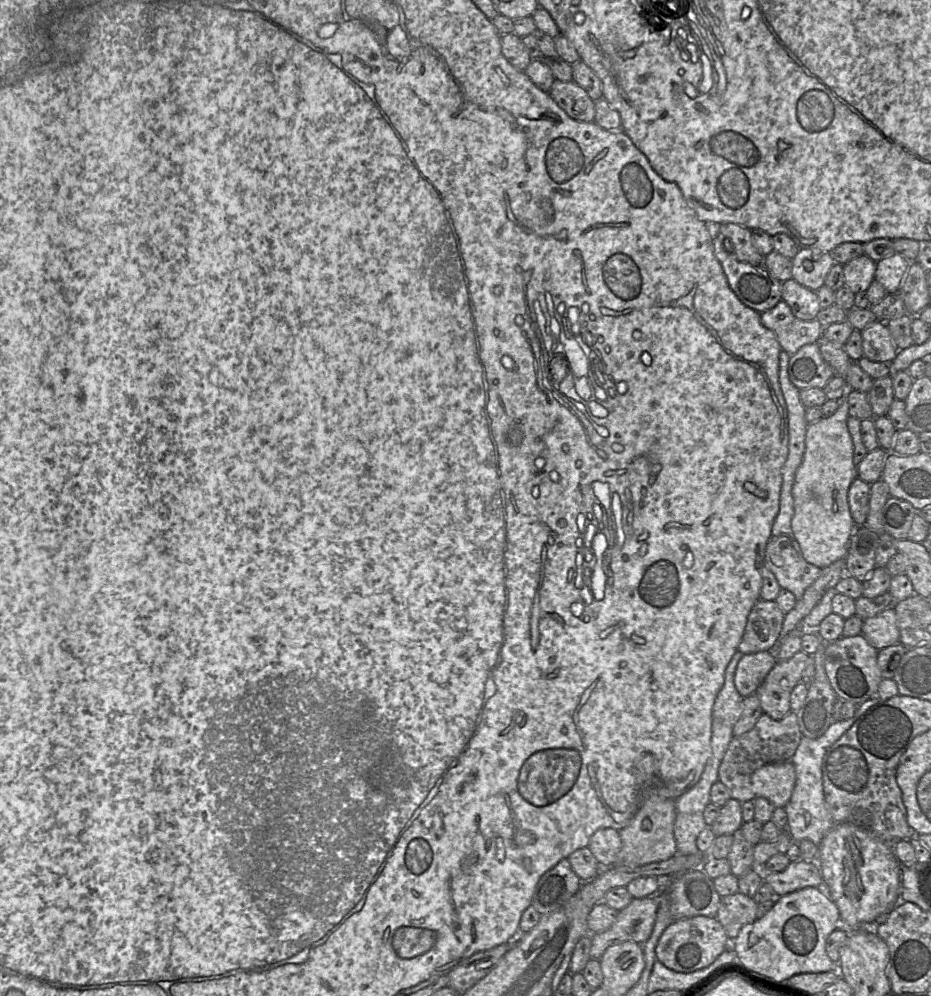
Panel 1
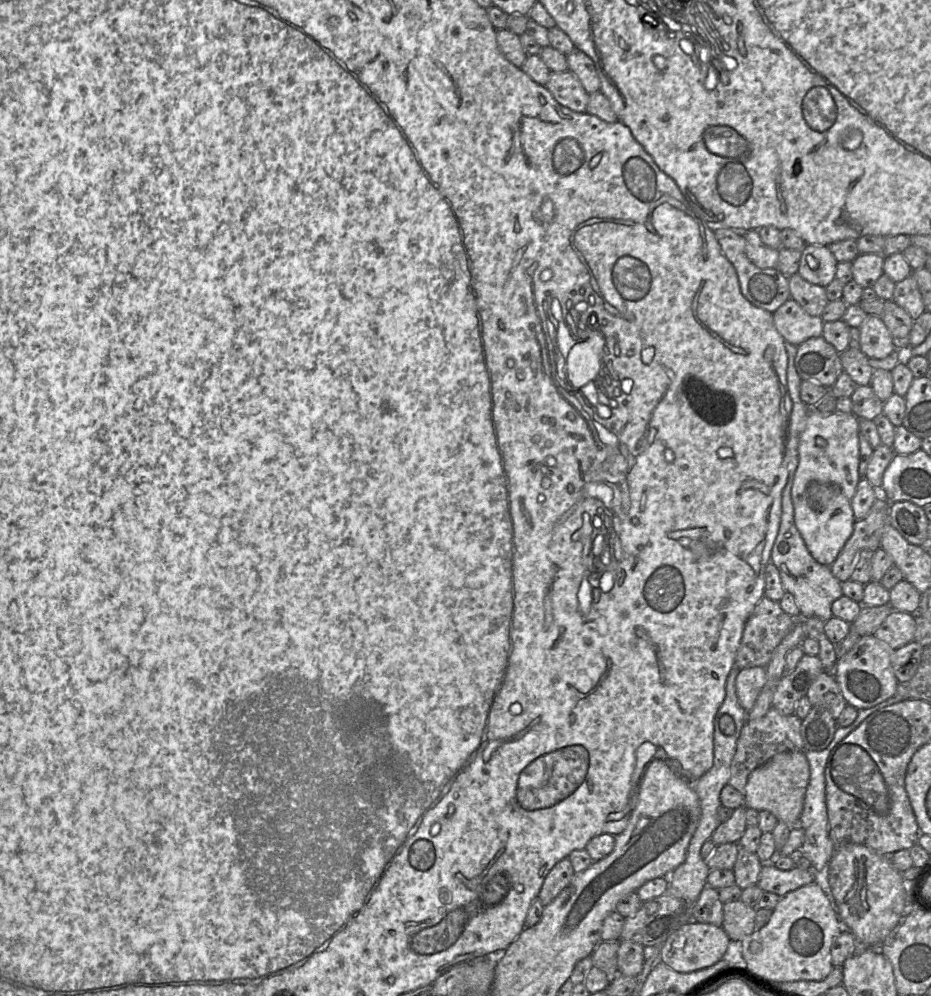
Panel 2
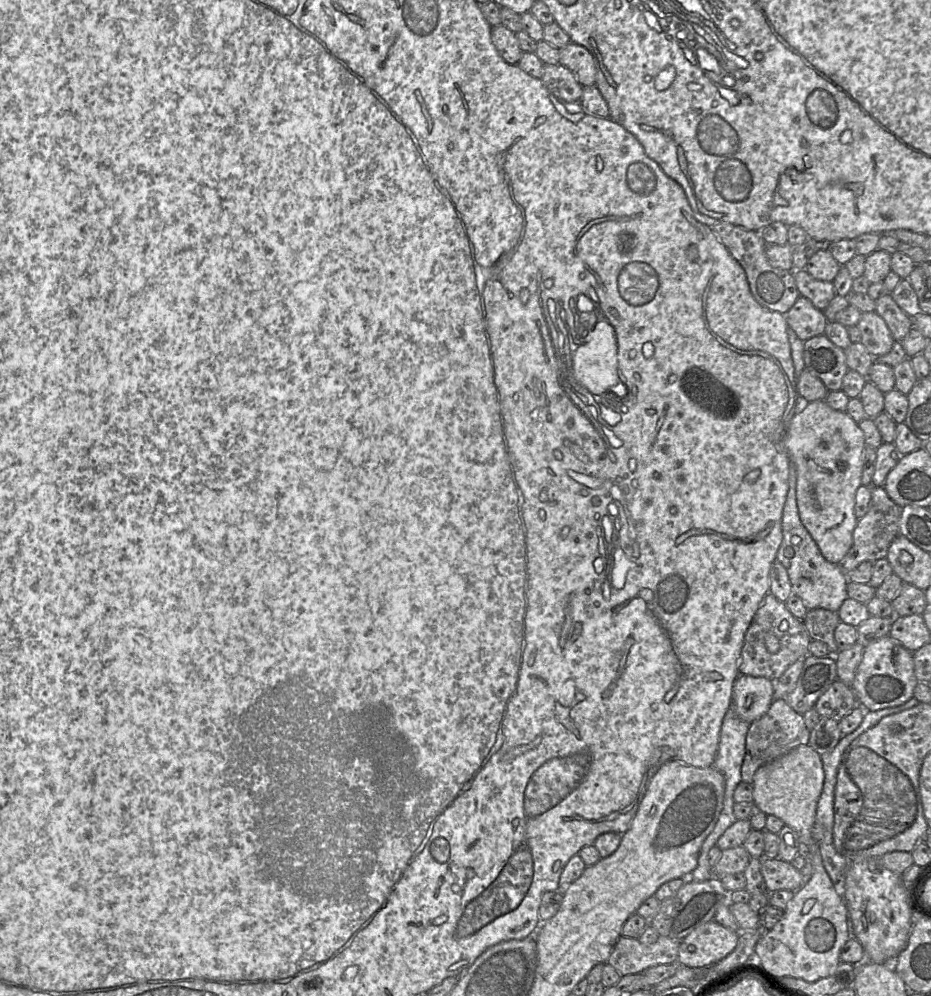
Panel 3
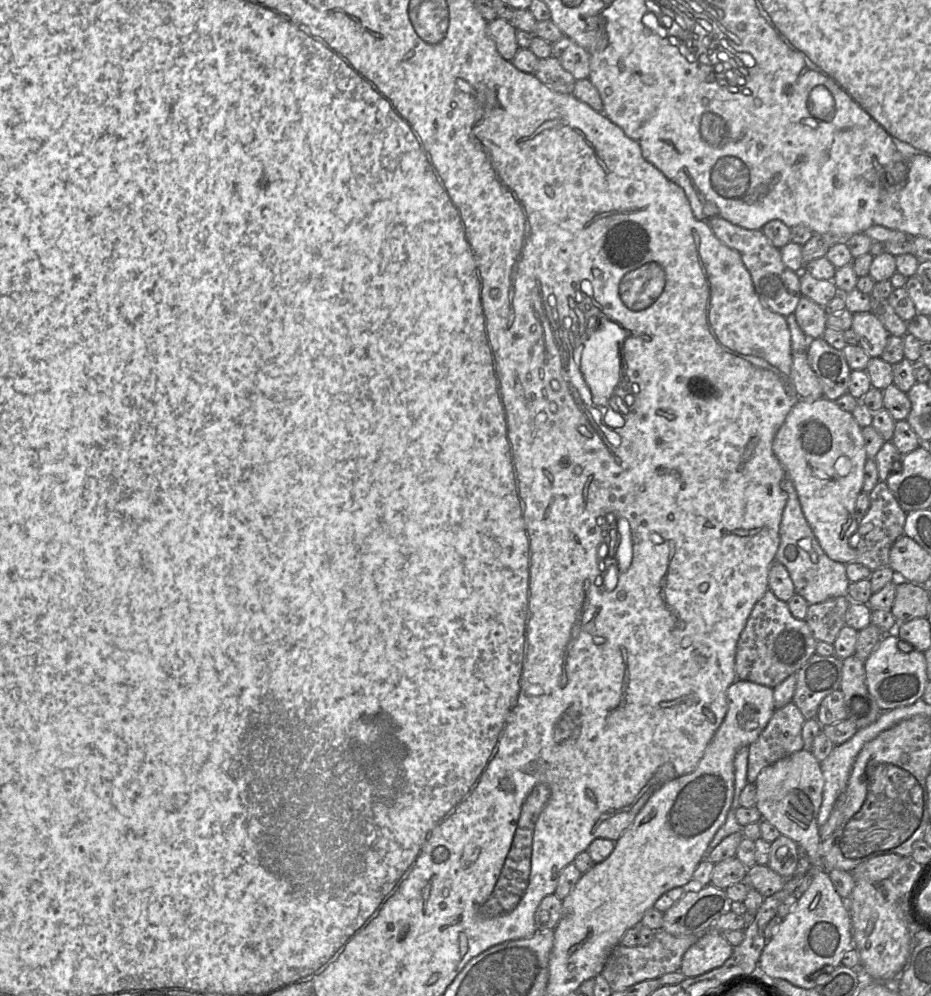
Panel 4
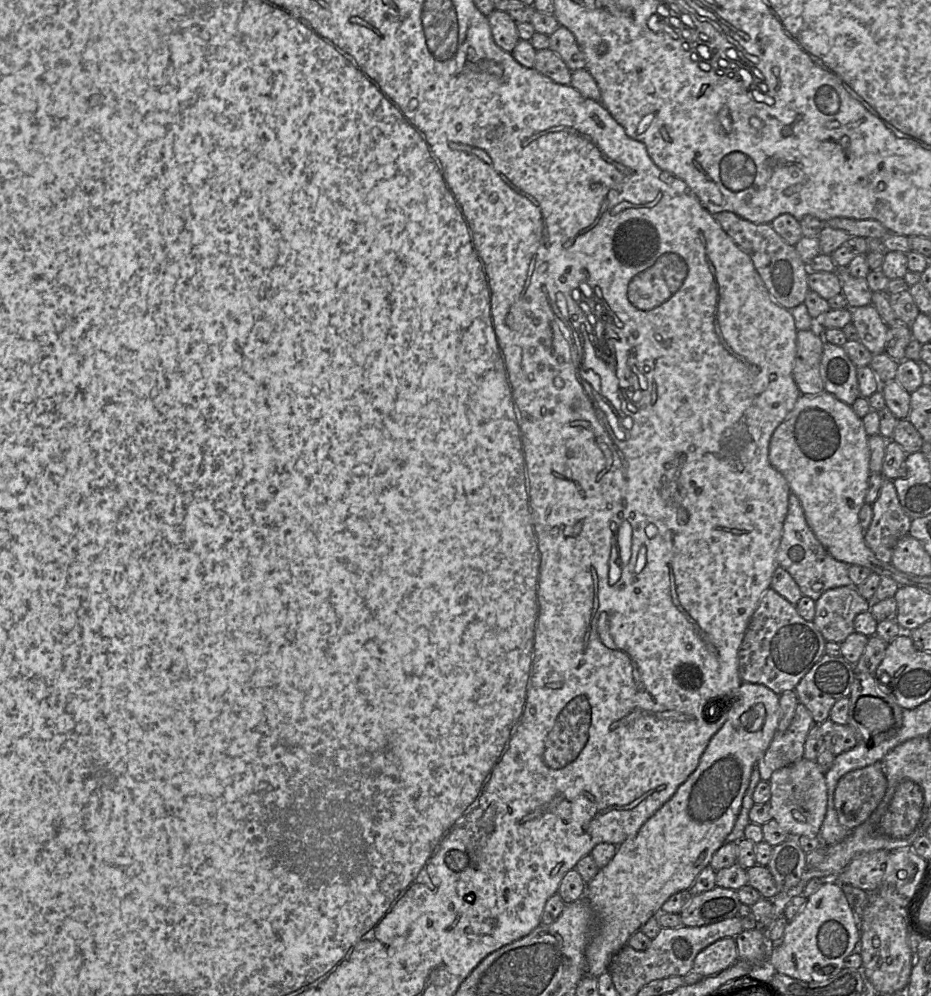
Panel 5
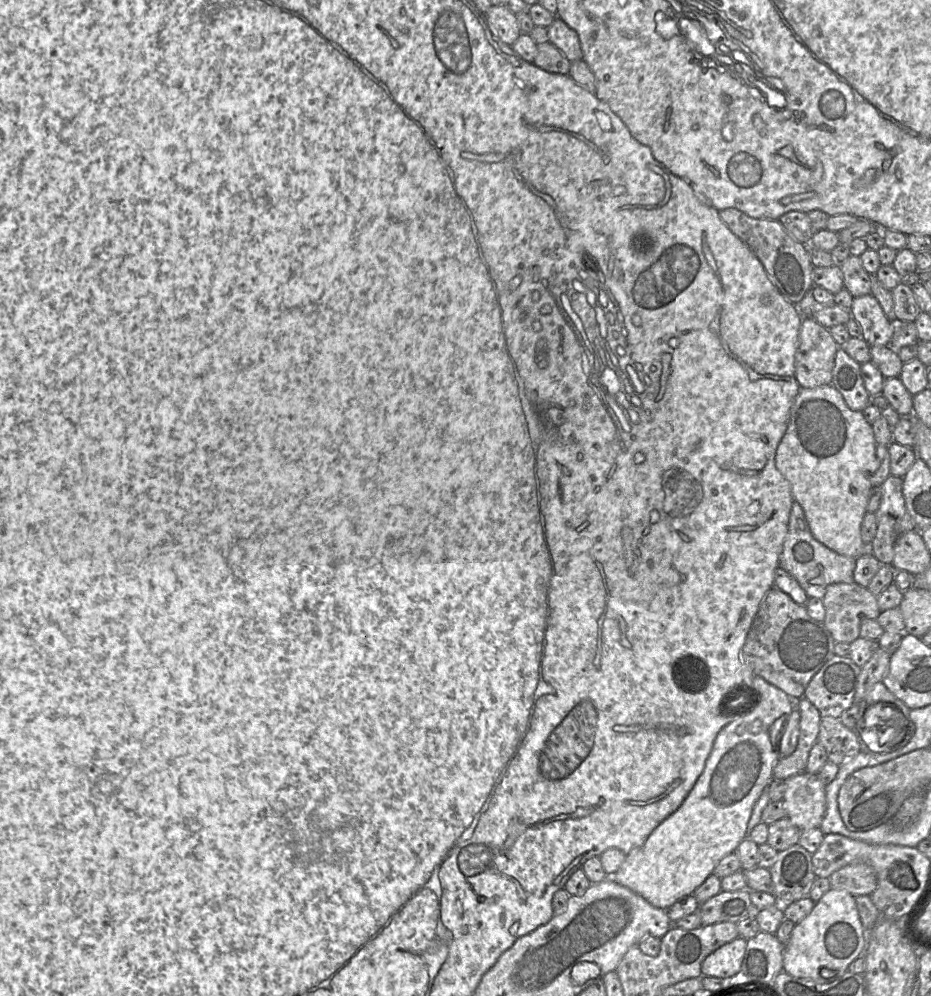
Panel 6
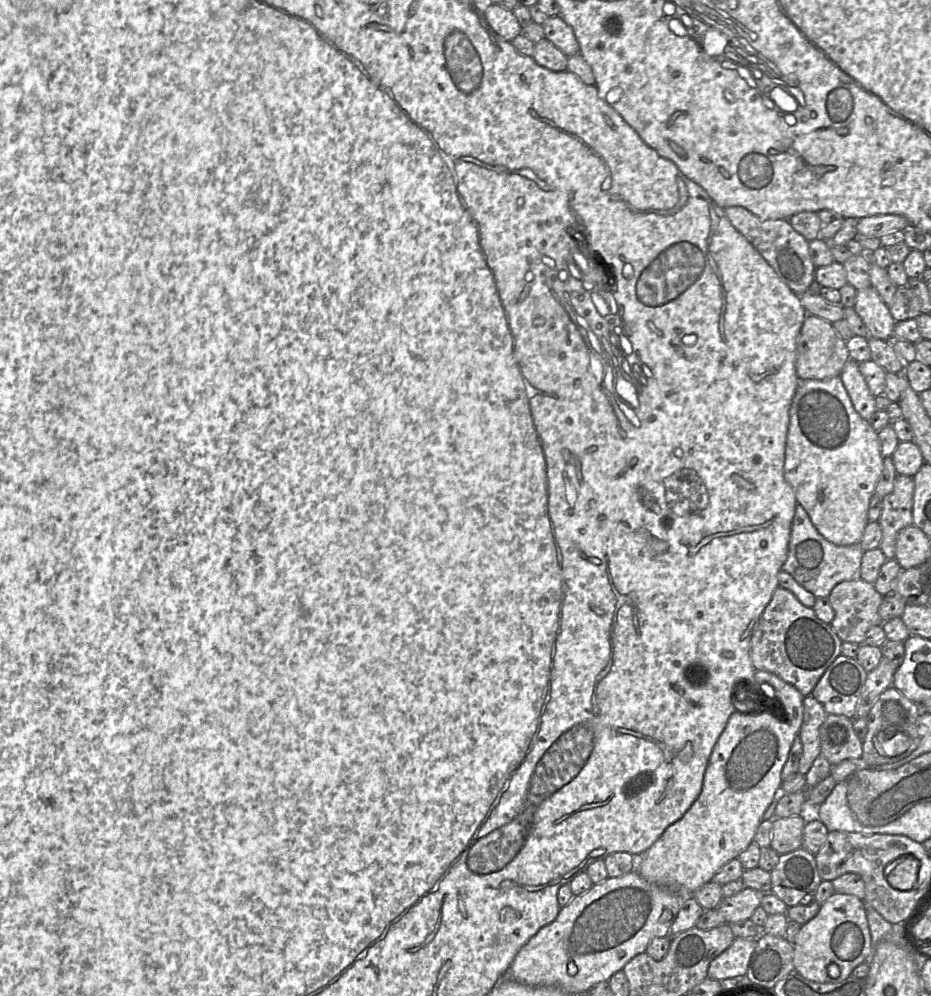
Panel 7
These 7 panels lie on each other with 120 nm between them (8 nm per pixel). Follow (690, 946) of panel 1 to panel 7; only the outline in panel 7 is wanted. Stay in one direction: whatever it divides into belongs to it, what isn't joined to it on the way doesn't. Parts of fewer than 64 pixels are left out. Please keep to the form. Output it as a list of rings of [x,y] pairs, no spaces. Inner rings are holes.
[[[735,938],[731,946],[711,961],[707,977],[724,980],[746,975],[757,938]]]

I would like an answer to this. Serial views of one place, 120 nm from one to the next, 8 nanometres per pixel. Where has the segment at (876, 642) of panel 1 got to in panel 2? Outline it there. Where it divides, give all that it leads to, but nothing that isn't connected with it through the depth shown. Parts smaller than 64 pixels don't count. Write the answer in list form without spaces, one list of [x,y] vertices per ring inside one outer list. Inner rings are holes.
[[[893,610],[873,635],[896,650],[914,641],[915,630],[914,615]]]

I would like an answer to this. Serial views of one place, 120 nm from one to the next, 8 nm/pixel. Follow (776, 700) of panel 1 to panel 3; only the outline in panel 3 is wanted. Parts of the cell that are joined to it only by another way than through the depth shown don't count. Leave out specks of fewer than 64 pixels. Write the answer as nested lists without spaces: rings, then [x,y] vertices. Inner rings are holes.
[[[807,655],[801,674],[792,692],[784,700],[799,714],[814,708],[818,698],[838,680],[834,656]]]

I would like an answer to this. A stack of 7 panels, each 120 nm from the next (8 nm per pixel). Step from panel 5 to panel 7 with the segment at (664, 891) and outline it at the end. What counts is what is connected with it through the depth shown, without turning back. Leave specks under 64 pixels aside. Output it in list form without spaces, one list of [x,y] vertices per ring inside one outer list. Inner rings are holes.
[[[756,670],[753,676],[753,681],[750,682],[751,686],[744,687],[744,690],[748,693],[754,693],[755,698],[761,697],[762,702],[753,703],[748,701],[748,710],[745,711],[743,709],[743,700],[739,702],[740,694],[738,690],[738,710],[731,714],[726,724],[725,729],[721,733],[718,738],[713,750],[711,752],[708,765],[706,767],[703,784],[701,788],[701,792],[697,799],[693,802],[691,807],[687,810],[687,812],[676,822],[671,824],[669,827],[665,829],[663,834],[640,856],[636,858],[636,871],[642,878],[646,881],[666,887],[671,891],[677,892],[682,896],[693,896],[693,893],[699,889],[704,884],[710,882],[713,876],[729,861],[732,859],[738,858],[738,856],[744,852],[748,846],[753,842],[755,833],[761,821],[763,820],[763,815],[767,808],[770,806],[774,799],[774,795],[780,791],[780,787],[782,784],[782,769],[787,761],[787,757],[793,741],[797,736],[799,736],[801,724],[803,721],[803,698],[804,696],[799,692],[799,690],[793,686],[792,684],[784,681],[777,675],[767,672]]]

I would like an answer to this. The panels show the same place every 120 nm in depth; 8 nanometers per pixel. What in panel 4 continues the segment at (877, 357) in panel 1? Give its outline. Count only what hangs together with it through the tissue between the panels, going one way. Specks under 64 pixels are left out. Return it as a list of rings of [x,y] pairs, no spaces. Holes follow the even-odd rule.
[[[872,312],[855,313],[852,328],[859,337],[858,345],[870,358],[882,355],[890,334]]]

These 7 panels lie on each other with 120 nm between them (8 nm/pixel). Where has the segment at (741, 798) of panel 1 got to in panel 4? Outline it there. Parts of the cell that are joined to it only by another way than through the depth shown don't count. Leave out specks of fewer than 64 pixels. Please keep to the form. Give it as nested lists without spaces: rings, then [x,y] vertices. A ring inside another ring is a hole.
[[[793,702],[774,710],[766,727],[749,745],[749,783],[755,783],[765,767],[803,749],[802,728],[805,721],[800,709]]]

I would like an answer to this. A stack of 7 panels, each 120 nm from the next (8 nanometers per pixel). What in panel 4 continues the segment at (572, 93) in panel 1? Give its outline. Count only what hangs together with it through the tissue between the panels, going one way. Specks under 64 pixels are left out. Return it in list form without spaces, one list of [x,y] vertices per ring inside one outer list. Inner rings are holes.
[[[553,56],[538,59],[533,74],[549,89],[561,94],[572,94],[575,79]]]

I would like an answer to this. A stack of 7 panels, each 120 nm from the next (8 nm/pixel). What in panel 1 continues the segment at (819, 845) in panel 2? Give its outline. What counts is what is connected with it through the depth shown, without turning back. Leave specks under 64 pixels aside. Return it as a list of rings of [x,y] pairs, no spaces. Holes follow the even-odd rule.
[[[876,696],[858,705],[855,715],[850,719],[835,721],[826,732],[817,739],[802,736],[791,762],[795,767],[796,781],[790,797],[785,806],[788,816],[786,831],[794,842],[808,839],[817,845],[820,844],[825,834],[833,827],[834,821],[827,807],[823,789],[823,758],[830,748],[850,727],[873,705],[883,701]]]

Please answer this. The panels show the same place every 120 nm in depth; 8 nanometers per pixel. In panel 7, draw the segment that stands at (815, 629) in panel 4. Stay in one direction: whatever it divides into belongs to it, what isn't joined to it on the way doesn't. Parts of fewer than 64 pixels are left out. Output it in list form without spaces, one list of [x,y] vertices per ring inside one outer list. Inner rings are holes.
[[[862,579],[842,581],[832,589],[828,599],[834,610],[834,618],[830,625],[843,642],[864,644],[867,631],[873,626],[883,624],[879,615],[883,596],[871,583]]]

